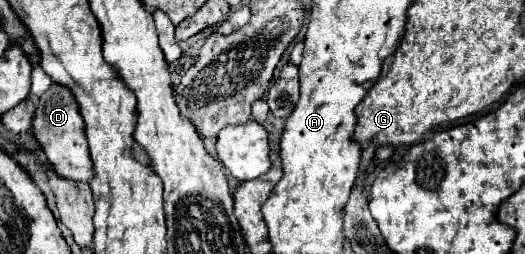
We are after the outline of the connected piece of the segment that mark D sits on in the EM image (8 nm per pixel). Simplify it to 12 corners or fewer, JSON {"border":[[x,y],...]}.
{"border":[[53,84],[33,136],[57,176],[89,184],[93,162],[73,94]]}

